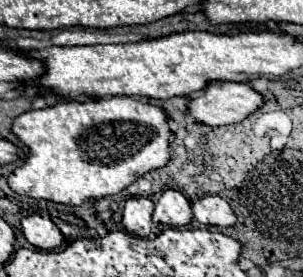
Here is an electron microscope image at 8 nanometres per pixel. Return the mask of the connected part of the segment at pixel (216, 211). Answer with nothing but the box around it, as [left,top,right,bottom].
[193,195,237,227]

